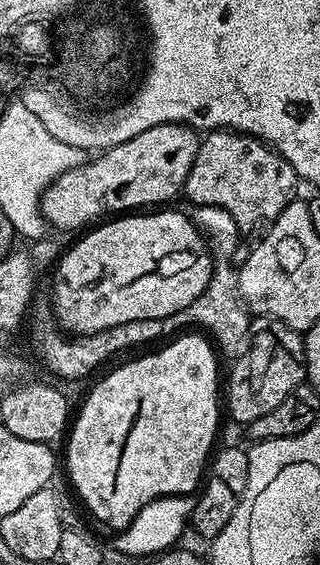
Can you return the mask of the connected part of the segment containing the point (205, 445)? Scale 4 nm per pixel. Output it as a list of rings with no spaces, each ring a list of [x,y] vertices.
[[[180,334],[172,338],[168,347],[160,349],[156,355],[143,355],[140,359],[131,359],[128,363],[123,363],[120,367],[115,367],[91,392],[87,395],[87,400],[83,403],[83,408],[79,411],[79,416],[74,416],[69,427],[71,440],[67,443],[67,471],[71,474],[71,483],[75,486],[77,494],[83,498],[85,506],[91,510],[91,515],[95,519],[100,519],[107,527],[112,527],[112,532],[123,531],[139,513],[143,506],[149,505],[157,498],[165,498],[167,495],[186,495],[200,486],[205,475],[205,468],[209,463],[209,456],[212,454],[215,443],[215,430],[219,427],[219,411],[221,415],[221,375],[219,379],[219,363],[217,351],[214,346],[202,334],[187,335]]]

